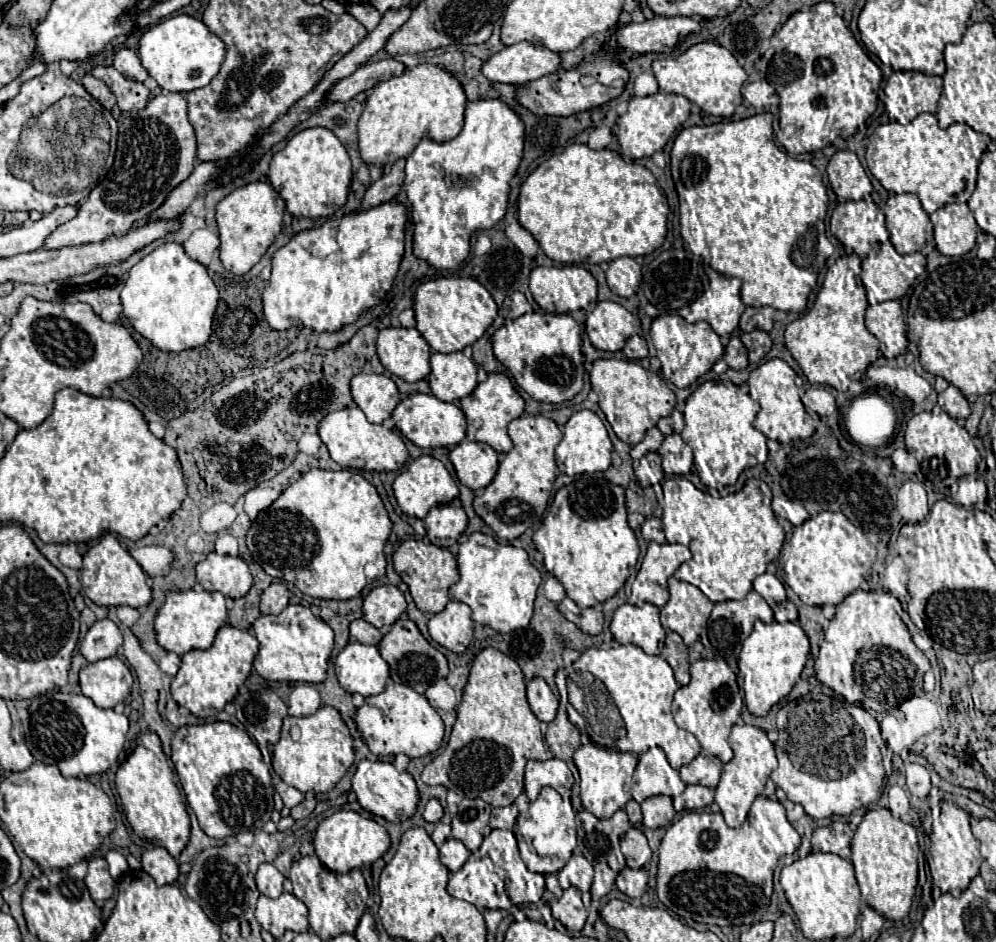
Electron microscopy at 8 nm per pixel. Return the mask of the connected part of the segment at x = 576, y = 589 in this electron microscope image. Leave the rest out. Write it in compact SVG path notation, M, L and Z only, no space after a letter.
M581 475L555 493L533 543L543 555L547 571L561 581L579 607L595 607L613 597L629 579L639 557L635 533L627 525L623 489L597 475Z

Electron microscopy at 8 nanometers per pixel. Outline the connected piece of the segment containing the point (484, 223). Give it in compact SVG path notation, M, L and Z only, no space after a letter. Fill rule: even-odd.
M481 99L467 103L465 125L455 139L447 143L435 143L427 137L421 139L415 151L407 157L403 183L415 223L413 253L417 259L427 261L435 269L455 269L469 255L471 235L477 231L487 231L503 219L507 209L509 181L517 173L523 157L523 131L523 121L501 99Z

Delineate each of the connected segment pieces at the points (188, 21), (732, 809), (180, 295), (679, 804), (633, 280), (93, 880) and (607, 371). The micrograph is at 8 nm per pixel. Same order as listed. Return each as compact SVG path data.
M173 15L149 27L139 45L139 59L157 85L165 91L189 93L211 83L225 61L225 43L213 35L201 19L191 15Z
M735 725L731 729L731 749L735 757L723 765L721 781L715 789L715 803L719 805L725 823L729 827L741 827L747 821L747 813L751 803L755 801L757 795L763 793L765 781L771 775L771 771L777 767L777 757L775 757L775 747L767 739L765 731L753 725Z
M165 243L161 247L157 247L155 251L151 251L147 257L143 257L129 273L129 279L125 283L125 289L121 291L121 305L123 305L123 315L131 321L133 329L149 339L157 349L161 351L183 351L183 349L193 349L193 347L201 347L209 341L211 335L211 327L213 327L213 315L219 303L219 293L217 287L213 283L213 279L209 277L207 269L189 259L183 251L183 247L179 243Z
M687 785L687 789L681 795L673 798L673 806L676 812L684 809L689 811L705 809L711 803L713 803L713 789L703 787L703 785Z
M619 257L609 263L607 285L619 297L631 297L641 283L641 267L633 257Z
M95 857L87 861L89 869L87 869L87 877L85 877L85 885L93 897L95 903L103 903L105 899L109 899L113 895L113 887L115 881L109 875L109 867L107 861L103 857Z
M599 359L593 363L589 379L593 391L599 395L599 407L611 423L615 435L629 445L639 443L647 429L655 427L659 419L673 413L675 393L667 387L663 377L629 359Z

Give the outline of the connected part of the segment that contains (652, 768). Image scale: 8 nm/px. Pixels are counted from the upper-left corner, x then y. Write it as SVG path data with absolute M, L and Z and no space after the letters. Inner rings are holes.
M659 747L649 749L639 757L639 765L633 773L631 795L637 803L643 803L647 797L655 795L673 795L671 787L675 781L665 753Z

